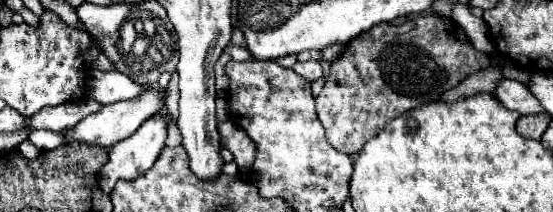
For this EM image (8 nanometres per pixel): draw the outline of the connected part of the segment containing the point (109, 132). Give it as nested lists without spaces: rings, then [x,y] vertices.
[[[148,87],[148,91],[138,99],[120,101],[120,103],[114,103],[114,105],[104,105],[98,113],[92,113],[92,115],[84,117],[78,125],[66,129],[64,143],[88,143],[88,145],[98,145],[98,147],[110,149],[118,141],[128,139],[148,117],[160,113],[162,109],[166,109],[166,105],[164,105],[164,89]]]

